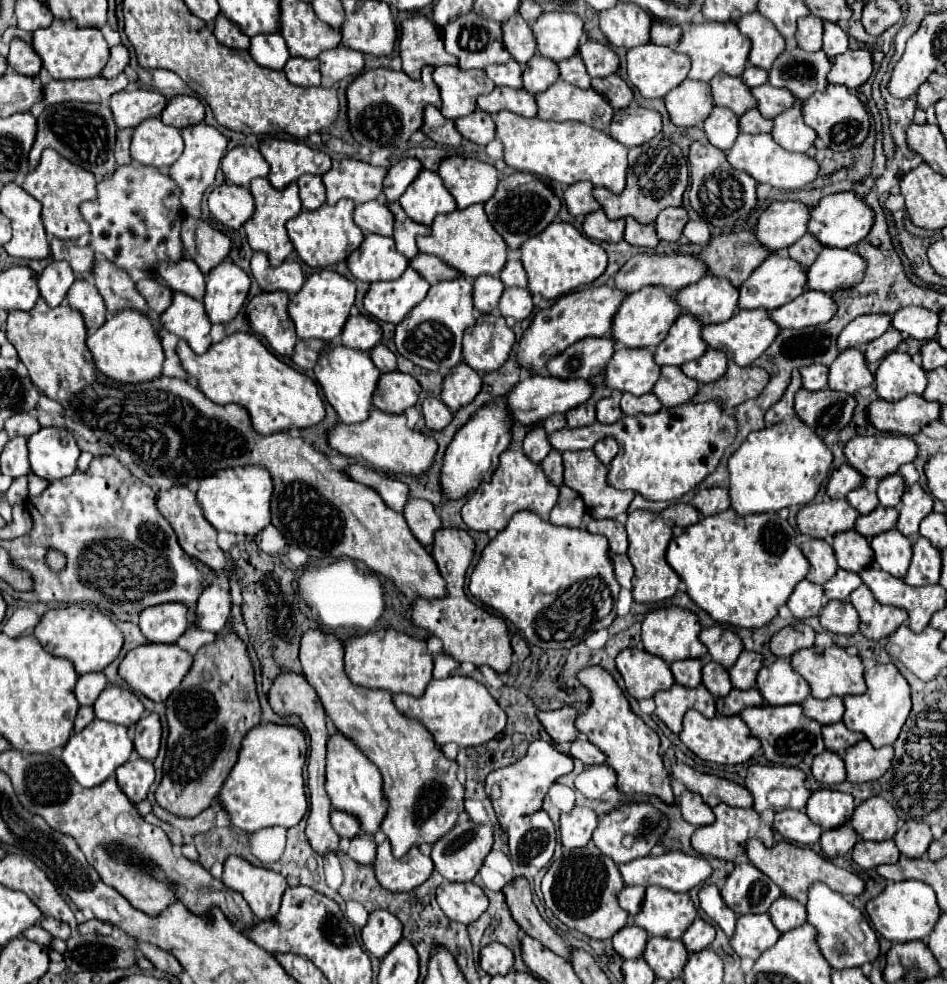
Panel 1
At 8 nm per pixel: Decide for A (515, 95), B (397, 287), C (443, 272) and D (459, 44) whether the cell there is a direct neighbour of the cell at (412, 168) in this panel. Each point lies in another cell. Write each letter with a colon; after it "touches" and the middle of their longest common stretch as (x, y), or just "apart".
A: apart
B: apart
C: apart
D: apart

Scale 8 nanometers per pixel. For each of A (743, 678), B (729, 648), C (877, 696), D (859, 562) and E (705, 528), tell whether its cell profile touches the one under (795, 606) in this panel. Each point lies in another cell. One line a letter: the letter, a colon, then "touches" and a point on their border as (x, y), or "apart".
A: apart
B: apart
C: apart
D: apart
E: touches (793, 589)

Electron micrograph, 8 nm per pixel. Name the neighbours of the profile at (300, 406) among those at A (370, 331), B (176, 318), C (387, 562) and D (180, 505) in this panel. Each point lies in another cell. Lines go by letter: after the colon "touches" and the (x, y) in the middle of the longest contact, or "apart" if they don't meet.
A: apart
B: touches (193, 350)
C: touches (243, 408)
D: apart

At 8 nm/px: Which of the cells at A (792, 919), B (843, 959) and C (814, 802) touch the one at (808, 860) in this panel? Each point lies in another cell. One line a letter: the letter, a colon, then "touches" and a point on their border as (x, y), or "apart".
A: touches (793, 898)
B: touches (828, 887)
C: apart

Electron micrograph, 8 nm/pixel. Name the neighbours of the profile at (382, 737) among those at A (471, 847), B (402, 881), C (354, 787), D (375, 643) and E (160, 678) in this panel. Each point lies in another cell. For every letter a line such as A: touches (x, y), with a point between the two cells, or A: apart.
A: touches (448, 832)
B: touches (400, 856)
C: touches (375, 766)
D: touches (354, 682)
E: apart

